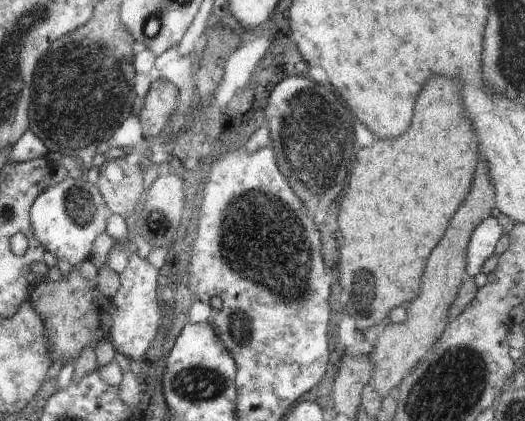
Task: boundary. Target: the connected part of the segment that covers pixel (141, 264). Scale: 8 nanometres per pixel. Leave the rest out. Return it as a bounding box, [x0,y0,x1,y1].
[109,252,166,365]

